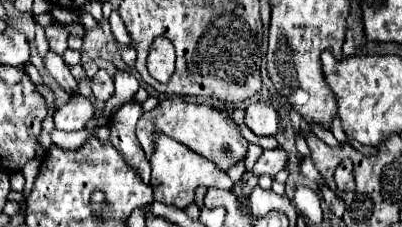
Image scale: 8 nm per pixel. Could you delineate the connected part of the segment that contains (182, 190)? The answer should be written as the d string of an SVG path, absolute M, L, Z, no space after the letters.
M155 135L155 153L149 159L151 163L151 189L155 201L161 201L165 205L173 205L177 209L187 209L195 201L195 191L199 187L217 187L217 189L233 189L233 181L223 171L217 171L209 159L201 159L201 155L189 151L189 147L183 147L183 143L177 143L175 139L169 139L165 135Z

